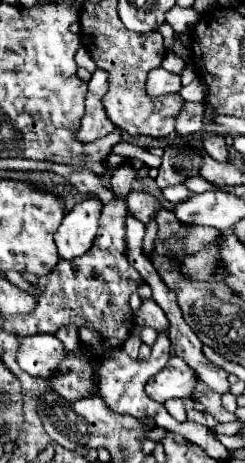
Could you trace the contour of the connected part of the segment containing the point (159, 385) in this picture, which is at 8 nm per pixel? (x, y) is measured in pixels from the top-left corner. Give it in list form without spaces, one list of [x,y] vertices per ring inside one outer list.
[[[172,357],[166,367],[146,383],[146,393],[161,404],[172,398],[190,399],[194,381],[196,373],[180,357]]]

